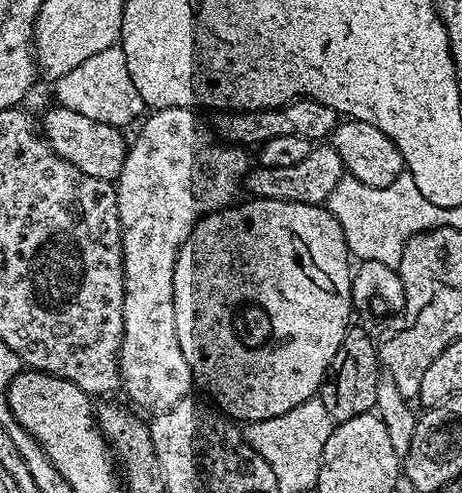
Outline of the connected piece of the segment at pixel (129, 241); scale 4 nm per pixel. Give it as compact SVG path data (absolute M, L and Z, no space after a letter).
M169 107L159 111L151 110L149 114L141 120L142 128L138 131L138 136L132 139L127 146L124 157L124 169L120 169L118 178L114 183L116 193L116 209L118 210L118 225L122 230L122 316L124 317L124 329L122 330L122 347L118 350L118 378L121 390L126 390L126 395L131 399L129 402L135 408L143 407L149 413L167 411L172 405L176 405L181 399L187 398L191 394L190 386L195 386L196 380L190 371L188 361L184 361L184 353L180 353L180 341L176 341L176 321L174 320L174 265L178 256L178 248L186 240L190 230L194 228L198 220L204 215L209 215L211 211L221 211L223 207L231 206L235 202L238 187L240 191L240 177L245 176L248 170L246 155L241 146L227 145L225 142L214 143L215 136L206 132L206 127L197 119L195 112L188 107Z

